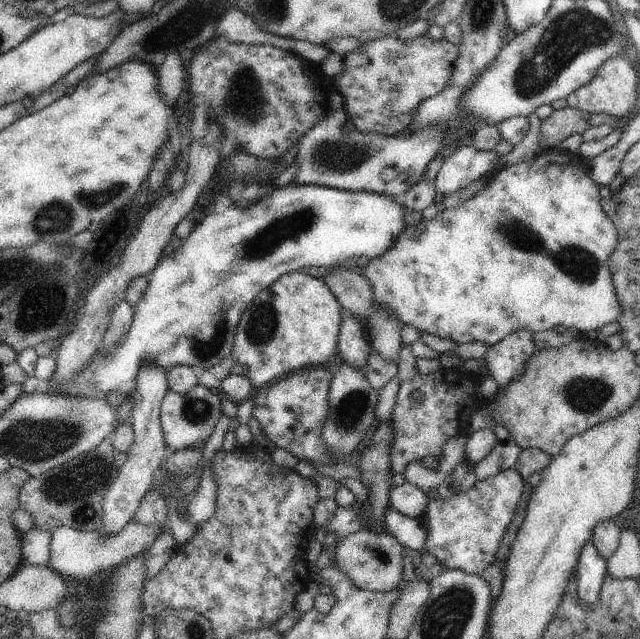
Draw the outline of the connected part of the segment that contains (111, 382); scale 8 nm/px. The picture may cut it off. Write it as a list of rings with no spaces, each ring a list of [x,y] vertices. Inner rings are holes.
[[[293,181],[275,189],[249,208],[226,205],[219,210],[211,210],[201,224],[181,240],[181,247],[171,254],[171,258],[161,258],[151,270],[148,287],[132,307],[133,322],[123,344],[113,346],[107,352],[103,346],[97,348],[91,362],[69,378],[67,384],[63,382],[61,386],[51,388],[51,384],[47,383],[43,385],[43,391],[63,400],[104,399],[109,392],[132,399],[137,388],[135,378],[143,360],[155,360],[166,371],[173,366],[189,366],[199,372],[215,368],[232,354],[237,324],[243,312],[265,288],[281,276],[304,268],[333,267],[354,256],[381,258],[406,234],[405,212],[407,208],[402,196],[338,190],[327,184],[300,185]]]

